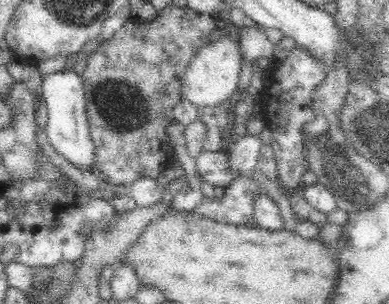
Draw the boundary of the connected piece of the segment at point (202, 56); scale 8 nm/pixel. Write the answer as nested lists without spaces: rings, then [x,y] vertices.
[[[231,22],[223,28],[222,38],[210,46],[205,45],[194,55],[182,78],[180,98],[198,108],[221,106],[237,91],[240,76],[241,51],[238,50],[238,28]]]

